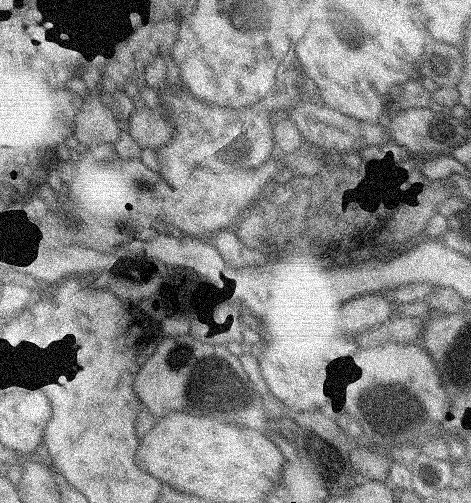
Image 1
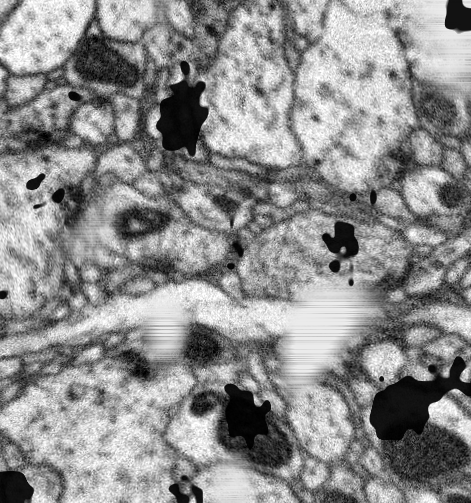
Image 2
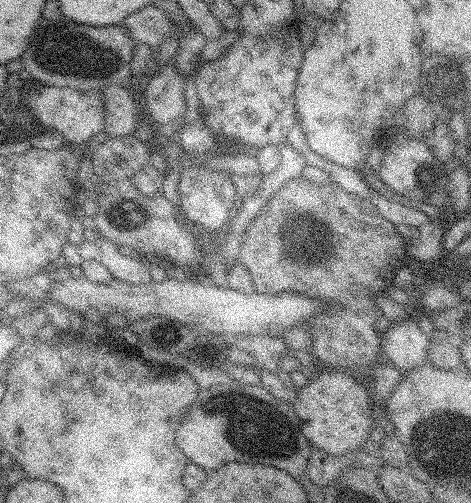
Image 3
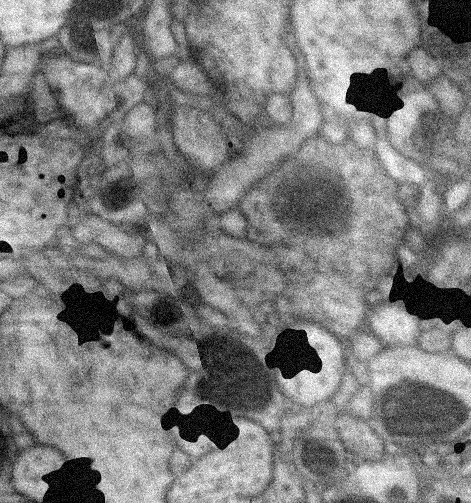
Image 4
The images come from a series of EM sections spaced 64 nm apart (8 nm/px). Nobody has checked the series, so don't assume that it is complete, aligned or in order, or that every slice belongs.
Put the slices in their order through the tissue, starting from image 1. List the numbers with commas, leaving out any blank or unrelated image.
1, 2, 3, 4

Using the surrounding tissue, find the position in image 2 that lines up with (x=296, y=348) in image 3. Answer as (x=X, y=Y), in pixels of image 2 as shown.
(x=276, y=352)

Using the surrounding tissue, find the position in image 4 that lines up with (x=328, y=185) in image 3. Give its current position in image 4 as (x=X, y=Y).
(x=343, y=145)

